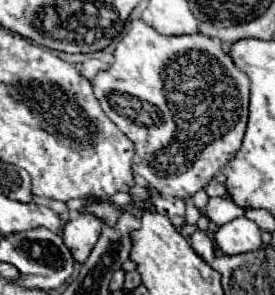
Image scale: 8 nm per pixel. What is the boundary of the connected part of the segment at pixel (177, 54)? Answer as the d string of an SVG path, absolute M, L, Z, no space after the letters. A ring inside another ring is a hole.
M130 21L114 51L114 63L92 81L104 113L136 145L134 173L142 175L164 197L184 197L202 191L214 175L236 157L248 121L248 77L232 65L220 41L206 35L164 37L144 21Z

